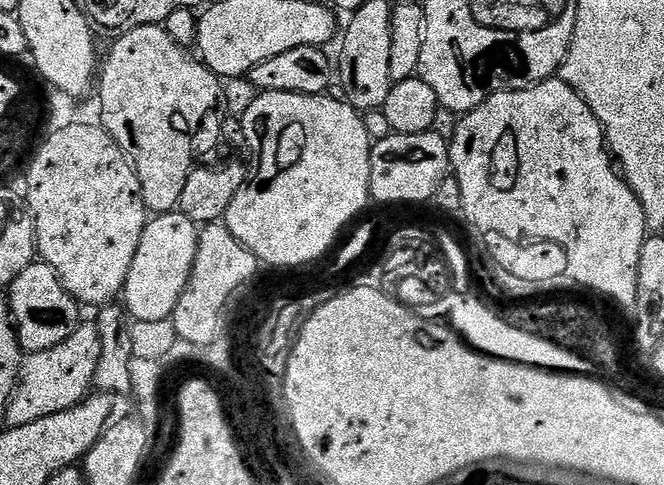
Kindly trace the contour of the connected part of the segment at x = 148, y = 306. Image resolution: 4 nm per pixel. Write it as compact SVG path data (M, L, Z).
M179 210L153 215L145 223L122 293L123 307L133 321L171 320L178 298L182 298L182 290L186 290L186 282L194 270L199 237L198 225Z

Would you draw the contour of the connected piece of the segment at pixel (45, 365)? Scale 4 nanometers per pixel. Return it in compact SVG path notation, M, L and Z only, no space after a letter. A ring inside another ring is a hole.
M82 322L58 348L25 355L16 391L12 393L12 401L8 404L7 427L26 426L30 422L38 422L38 418L58 414L71 405L79 404L84 398L80 384L89 389L93 387L101 354L102 342L95 323Z

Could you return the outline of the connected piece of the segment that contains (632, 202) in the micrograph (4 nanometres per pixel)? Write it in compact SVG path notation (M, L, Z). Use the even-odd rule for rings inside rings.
M553 78L544 80L541 84L536 84L533 88L526 90L499 92L486 98L486 102L482 102L475 110L467 113L459 121L457 132L450 142L450 172L454 180L456 176L456 184L460 187L460 204L464 207L464 216L469 220L469 225L475 226L482 223L485 226L500 227L506 233L507 238L512 240L520 240L524 237L555 238L563 243L565 249L568 249L571 261L574 262L571 271L575 277L586 284L592 284L600 290L606 290L606 292L618 296L630 307L636 305L632 298L637 298L638 261L641 257L642 246L648 236L645 212L632 188L615 168L611 153L606 145L604 130L598 122L597 116L590 110L589 104L564 80ZM503 204L508 204L508 212L502 212Z

